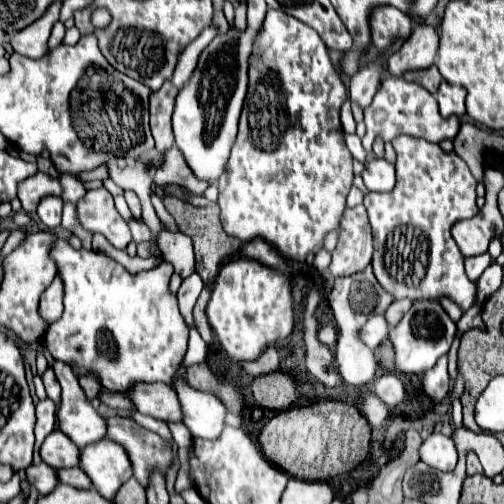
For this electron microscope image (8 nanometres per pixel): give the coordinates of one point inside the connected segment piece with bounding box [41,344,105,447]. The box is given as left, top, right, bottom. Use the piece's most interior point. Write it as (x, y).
(78, 419)

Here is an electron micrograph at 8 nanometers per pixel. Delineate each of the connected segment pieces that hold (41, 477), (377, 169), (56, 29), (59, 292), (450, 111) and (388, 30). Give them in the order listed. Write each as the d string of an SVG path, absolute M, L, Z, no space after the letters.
M47 463L29 465L29 467L27 467L27 479L29 479L29 483L39 491L39 495L47 495L47 493L53 491L53 487L57 485L55 469L49 467Z
M369 159L361 173L367 191L391 191L395 185L395 165L385 159Z
M57 21L57 23L53 25L51 37L49 37L49 49L53 49L53 47L61 45L61 41L63 41L63 35L65 35L65 27L63 27L63 23L61 23L61 21Z
M55 277L53 283L47 287L47 291L41 295L39 313L47 325L55 323L61 317L61 313L63 313L63 283L59 277Z
M441 81L441 87L437 91L437 101L439 101L439 111L443 117L449 115L465 115L465 95L467 91L459 85L451 85L447 81Z
M377 7L371 15L373 45L383 53L395 39L407 39L413 31L413 19L395 7Z

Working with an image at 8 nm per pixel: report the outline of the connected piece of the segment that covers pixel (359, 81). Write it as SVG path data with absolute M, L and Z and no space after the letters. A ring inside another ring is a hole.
M371 61L357 75L351 77L349 83L351 103L357 103L361 109L369 107L379 83L381 83L381 61Z

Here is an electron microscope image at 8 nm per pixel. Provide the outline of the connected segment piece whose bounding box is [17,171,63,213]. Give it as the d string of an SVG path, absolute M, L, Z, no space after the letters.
M37 171L35 175L31 175L29 179L21 181L19 183L19 199L23 203L23 209L27 213L35 213L37 205L39 205L39 199L47 197L47 195L61 195L63 189L61 189L61 183L59 183L59 177L49 177L47 173L41 173Z

